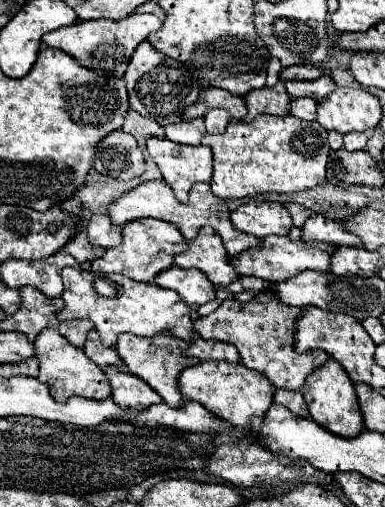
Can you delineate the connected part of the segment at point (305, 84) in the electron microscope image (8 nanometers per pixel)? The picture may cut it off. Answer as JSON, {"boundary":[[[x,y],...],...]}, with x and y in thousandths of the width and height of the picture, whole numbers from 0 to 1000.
{"boundary":[[[844,144],[818,160],[745,160],[740,164],[745,183],[771,195],[771,191],[808,191],[818,199],[839,199],[839,191],[849,191],[855,183],[865,183],[875,176],[875,168],[865,164],[860,148]]]}

